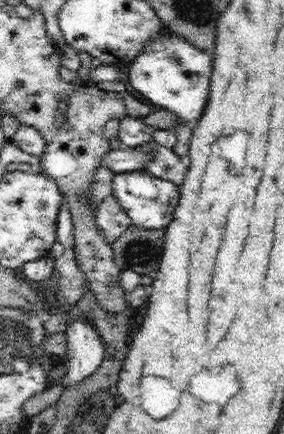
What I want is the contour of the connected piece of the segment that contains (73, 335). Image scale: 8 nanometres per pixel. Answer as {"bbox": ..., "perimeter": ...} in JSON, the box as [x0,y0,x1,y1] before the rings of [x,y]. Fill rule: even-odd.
{"bbox":[65,318,105,384],"perimeter":[[[87,318],[73,319],[68,323],[65,335],[69,359],[65,383],[75,384],[100,367],[105,348],[98,330]]]}

